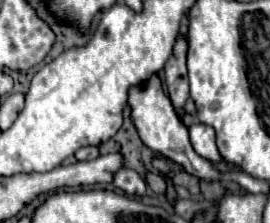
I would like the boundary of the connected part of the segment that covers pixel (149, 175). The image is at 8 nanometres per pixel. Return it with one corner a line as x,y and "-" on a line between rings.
146,172
146,182
148,186
156,192
156,194
164,194
166,192
166,178
154,172

